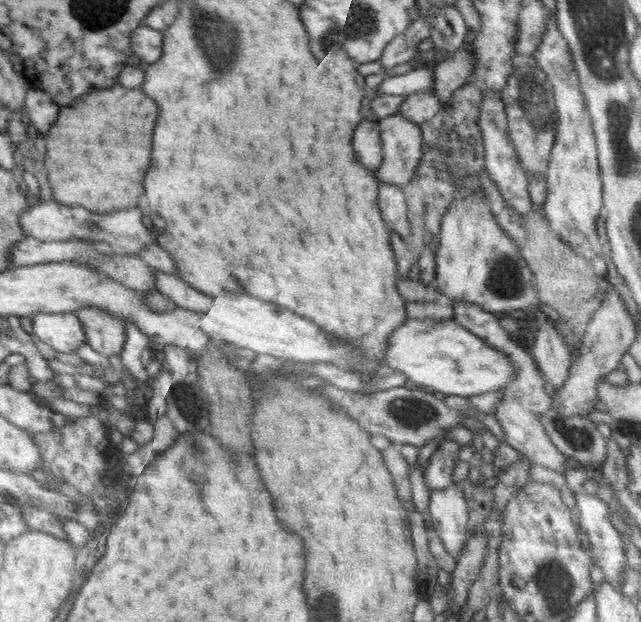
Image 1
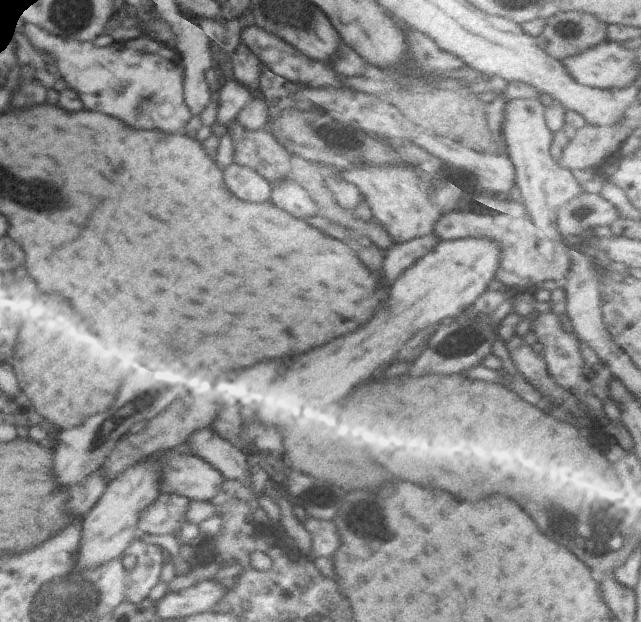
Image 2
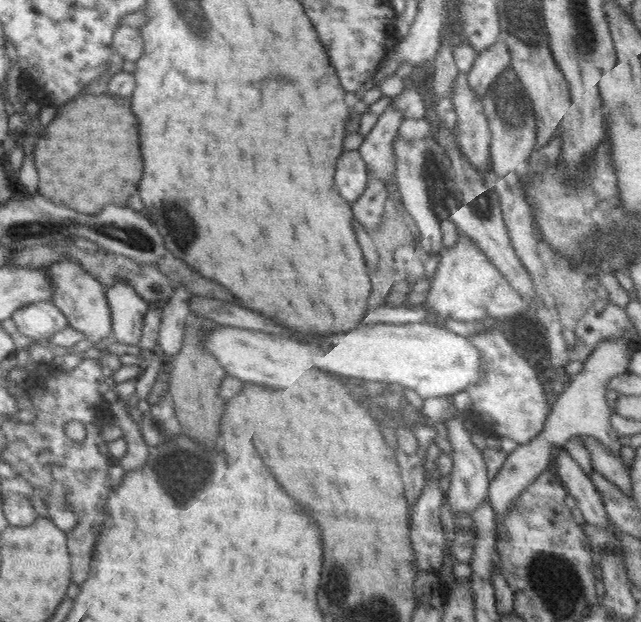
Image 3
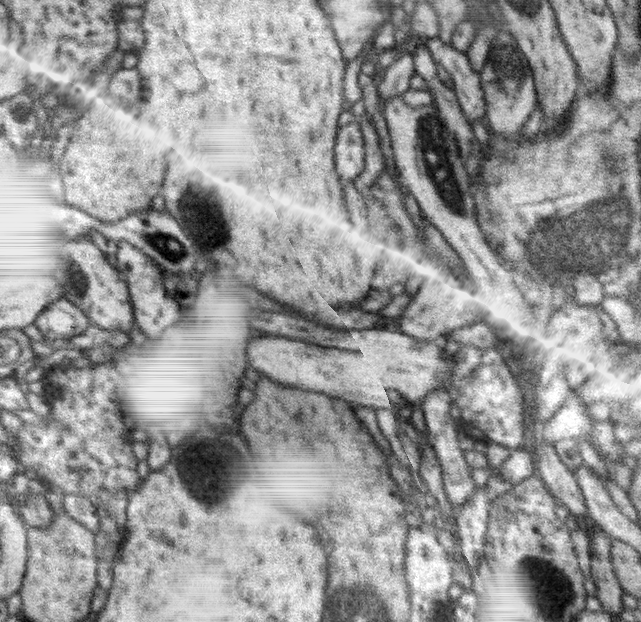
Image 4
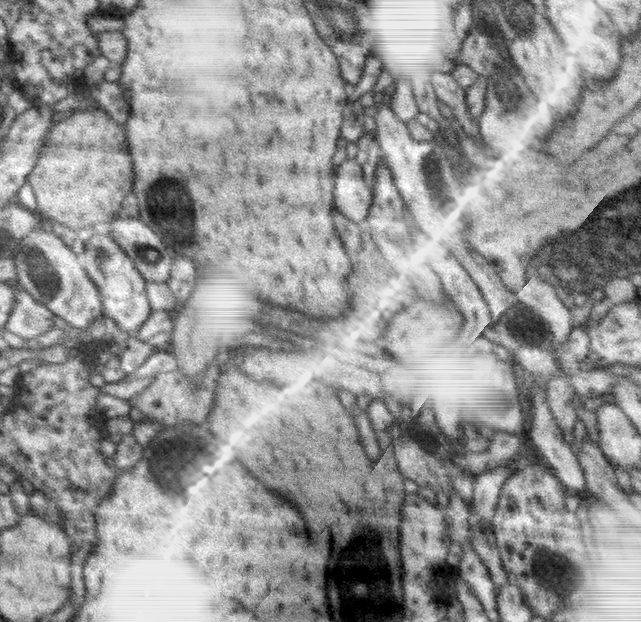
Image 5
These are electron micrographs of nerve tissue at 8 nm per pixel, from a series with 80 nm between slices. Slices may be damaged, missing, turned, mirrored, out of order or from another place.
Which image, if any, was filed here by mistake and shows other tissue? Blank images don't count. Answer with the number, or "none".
none

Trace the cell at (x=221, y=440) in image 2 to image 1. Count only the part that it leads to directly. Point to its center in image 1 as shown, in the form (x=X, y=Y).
(x=137, y=356)

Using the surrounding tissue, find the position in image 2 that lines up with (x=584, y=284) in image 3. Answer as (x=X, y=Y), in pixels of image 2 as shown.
(x=460, y=106)

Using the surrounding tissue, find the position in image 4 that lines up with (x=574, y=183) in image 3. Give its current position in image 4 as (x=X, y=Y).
(x=548, y=180)

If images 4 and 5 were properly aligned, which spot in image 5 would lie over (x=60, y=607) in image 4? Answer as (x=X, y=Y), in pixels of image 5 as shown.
(x=32, y=611)

